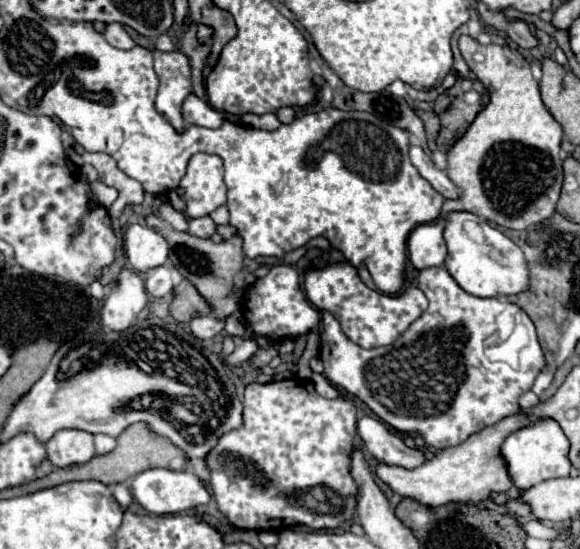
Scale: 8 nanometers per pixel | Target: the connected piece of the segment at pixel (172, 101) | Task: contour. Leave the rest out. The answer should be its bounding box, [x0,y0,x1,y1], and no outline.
[153,51,191,131]

